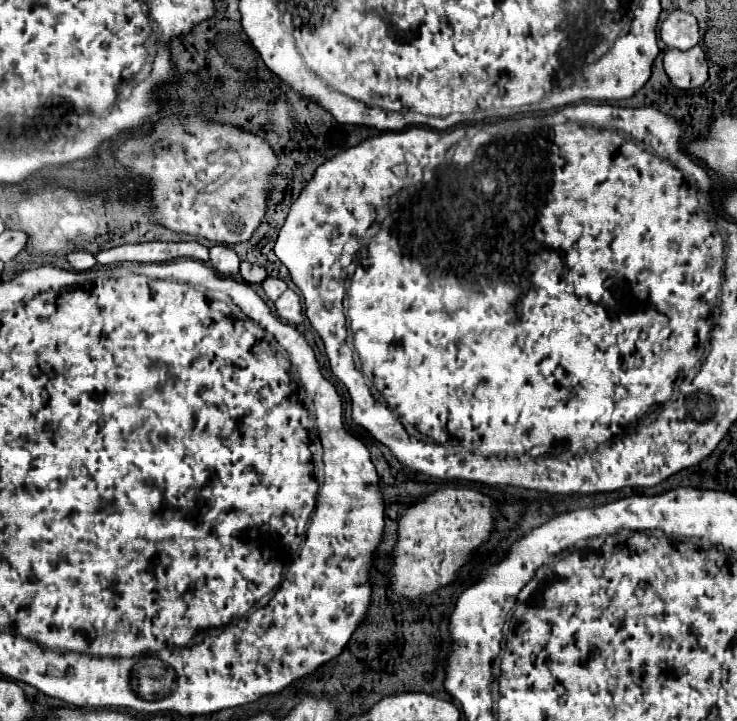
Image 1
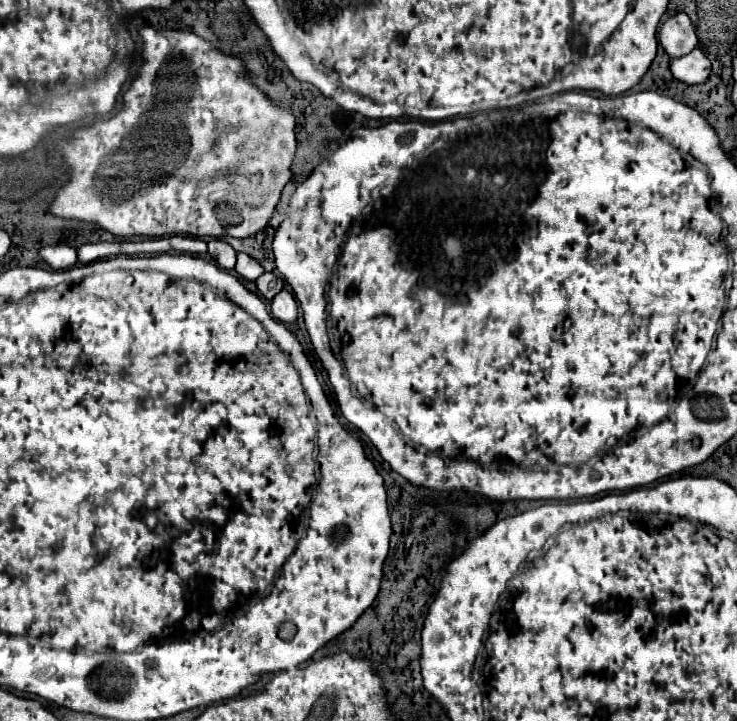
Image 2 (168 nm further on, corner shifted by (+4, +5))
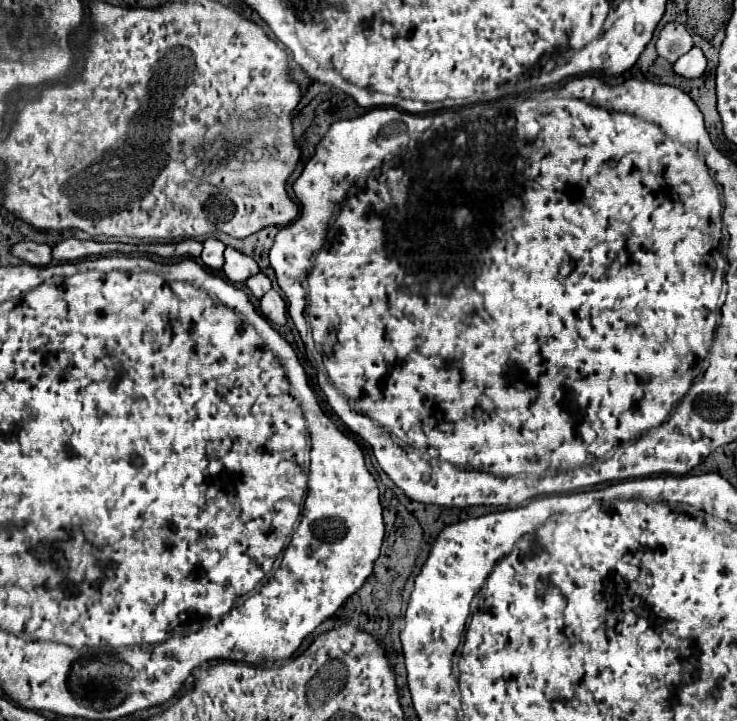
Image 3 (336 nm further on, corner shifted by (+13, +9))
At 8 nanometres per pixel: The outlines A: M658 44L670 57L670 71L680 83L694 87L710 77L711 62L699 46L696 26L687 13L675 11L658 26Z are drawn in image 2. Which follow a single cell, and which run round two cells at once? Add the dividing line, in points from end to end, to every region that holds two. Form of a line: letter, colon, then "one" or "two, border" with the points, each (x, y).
A: two, border (698, 46), (686, 54), (670, 58)

